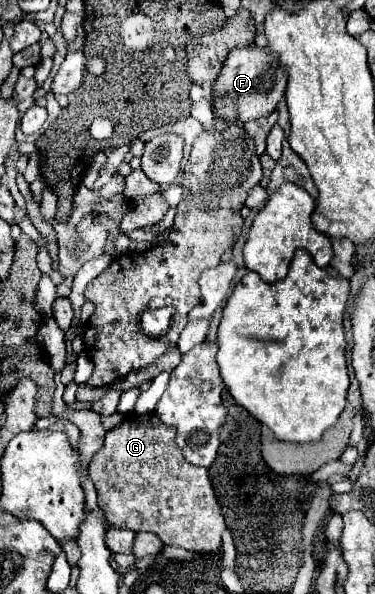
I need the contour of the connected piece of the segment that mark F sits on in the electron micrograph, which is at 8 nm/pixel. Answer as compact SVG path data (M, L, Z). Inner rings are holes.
M255 44L245 48L235 48L223 62L221 74L215 82L213 90L215 114L225 120L241 120L241 122L269 116L275 110L277 102L285 96L285 86L287 86L287 72L279 56Z

